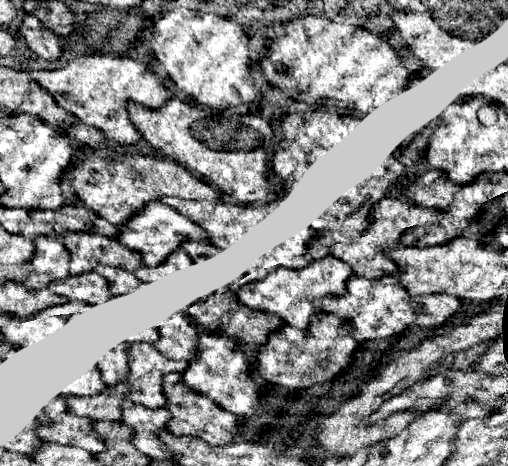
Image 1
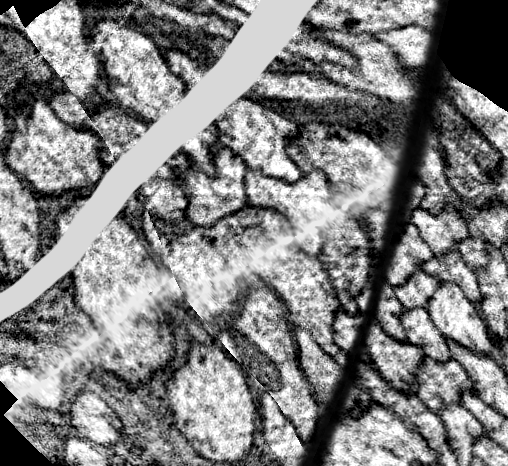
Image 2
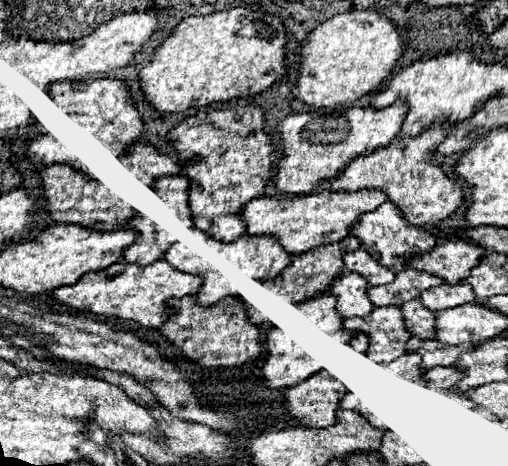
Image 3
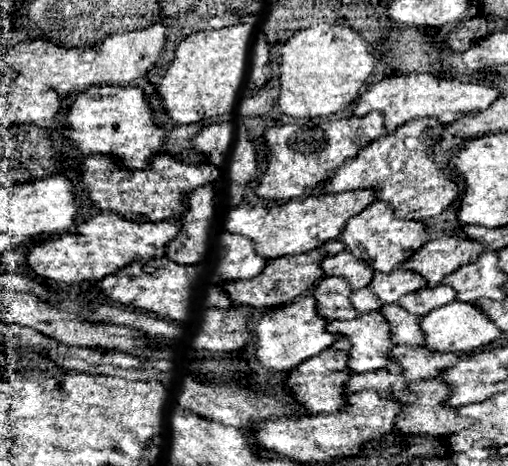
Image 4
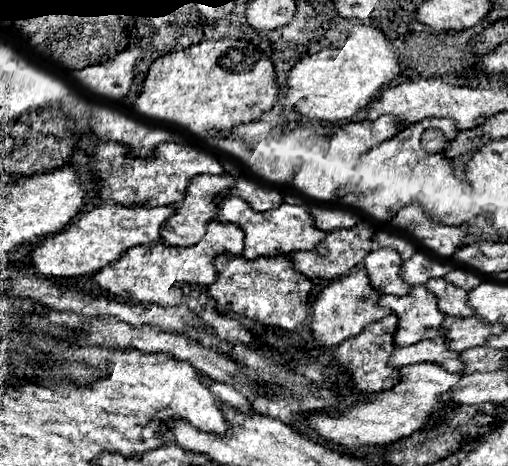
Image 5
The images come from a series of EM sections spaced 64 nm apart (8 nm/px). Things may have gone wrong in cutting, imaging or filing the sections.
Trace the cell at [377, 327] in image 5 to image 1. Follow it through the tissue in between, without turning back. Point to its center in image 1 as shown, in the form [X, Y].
[189, 415]

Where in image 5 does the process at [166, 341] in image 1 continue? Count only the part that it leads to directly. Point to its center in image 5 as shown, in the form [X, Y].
[385, 265]

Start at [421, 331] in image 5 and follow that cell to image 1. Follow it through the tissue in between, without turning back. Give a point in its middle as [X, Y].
[146, 367]

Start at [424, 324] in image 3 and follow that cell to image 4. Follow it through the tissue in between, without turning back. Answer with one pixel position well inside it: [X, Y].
[407, 328]

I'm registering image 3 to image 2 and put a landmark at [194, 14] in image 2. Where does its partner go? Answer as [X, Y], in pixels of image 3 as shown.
[36, 339]

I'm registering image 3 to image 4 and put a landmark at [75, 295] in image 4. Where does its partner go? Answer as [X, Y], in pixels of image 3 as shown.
[43, 303]

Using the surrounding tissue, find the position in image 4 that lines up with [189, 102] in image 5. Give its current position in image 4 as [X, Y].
[232, 77]

